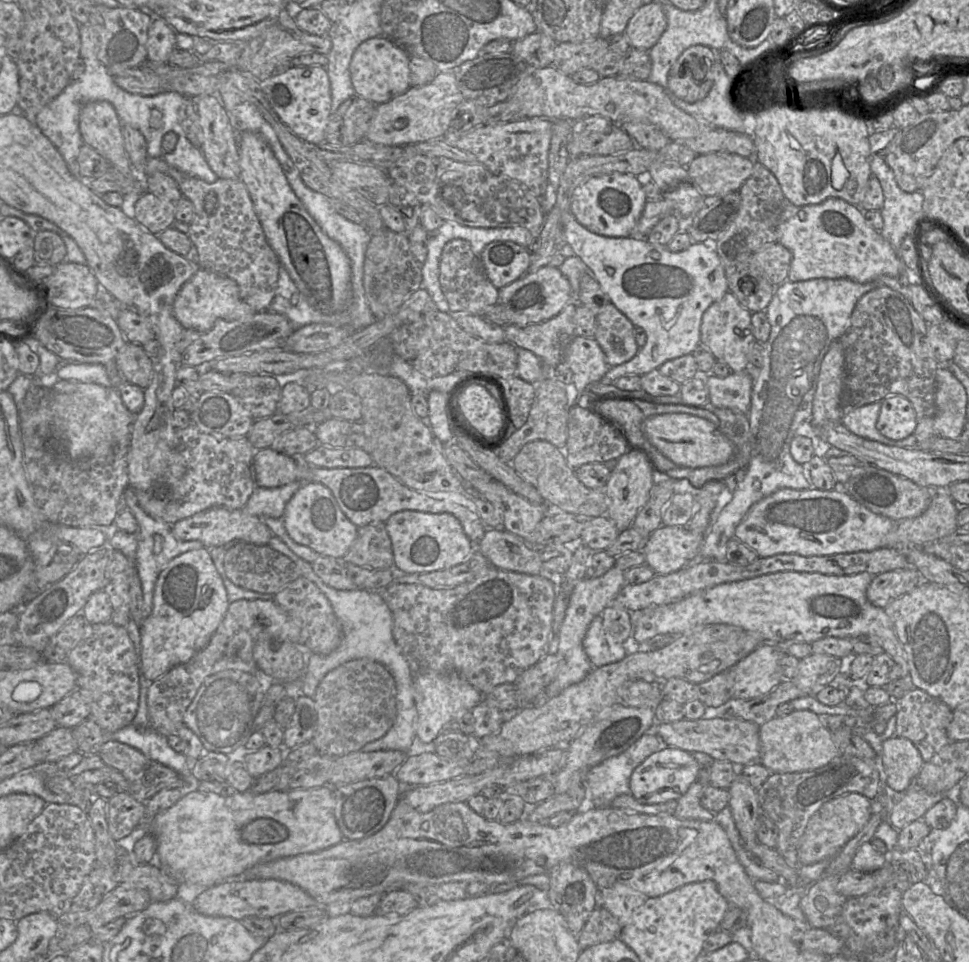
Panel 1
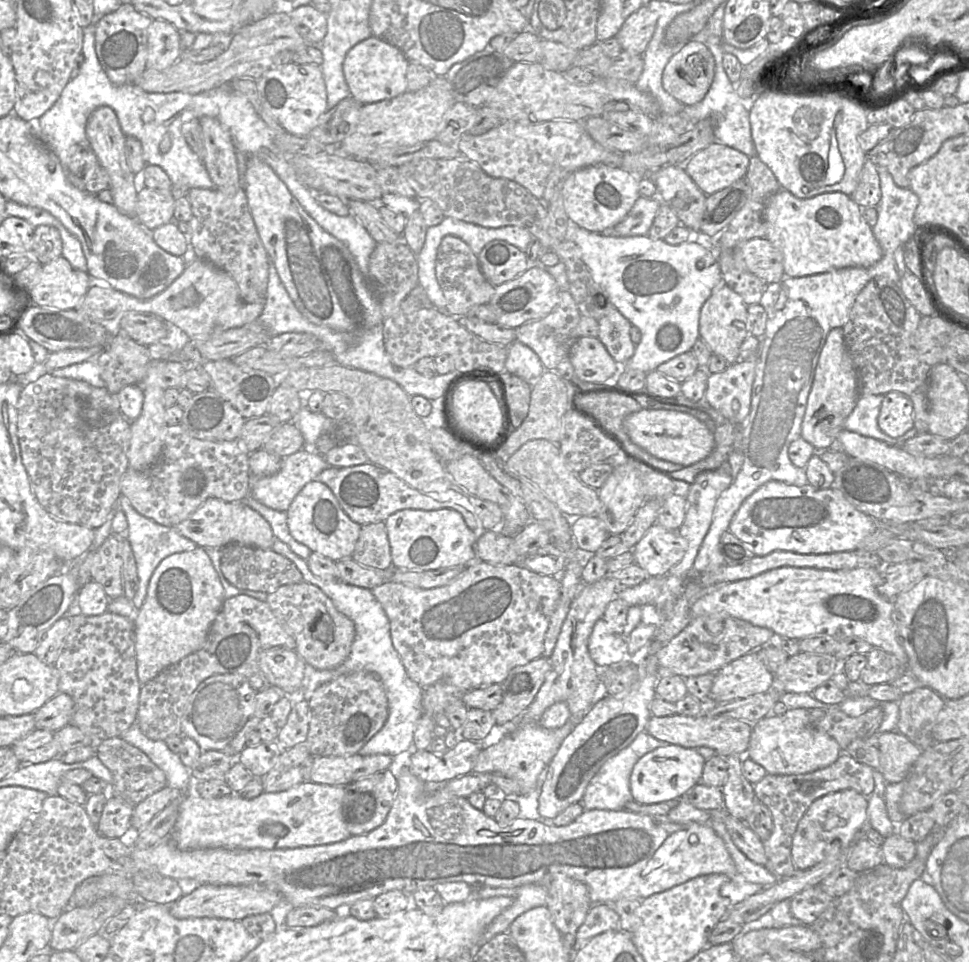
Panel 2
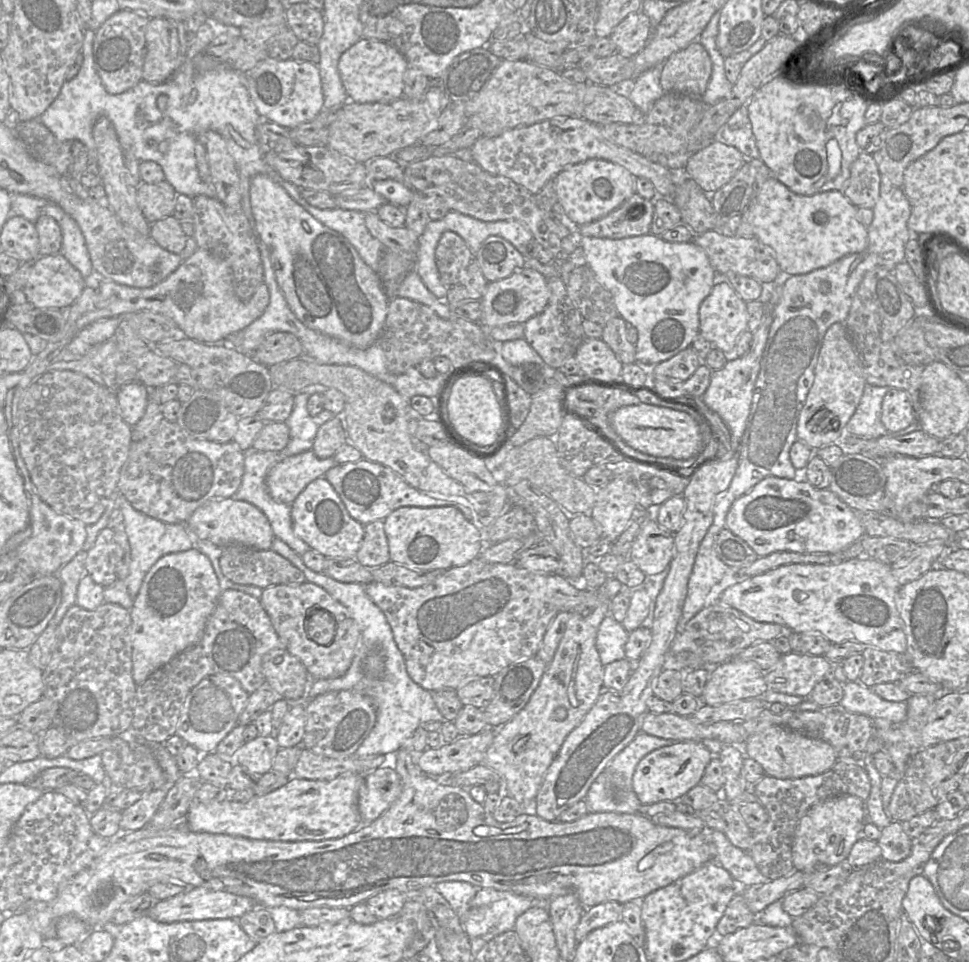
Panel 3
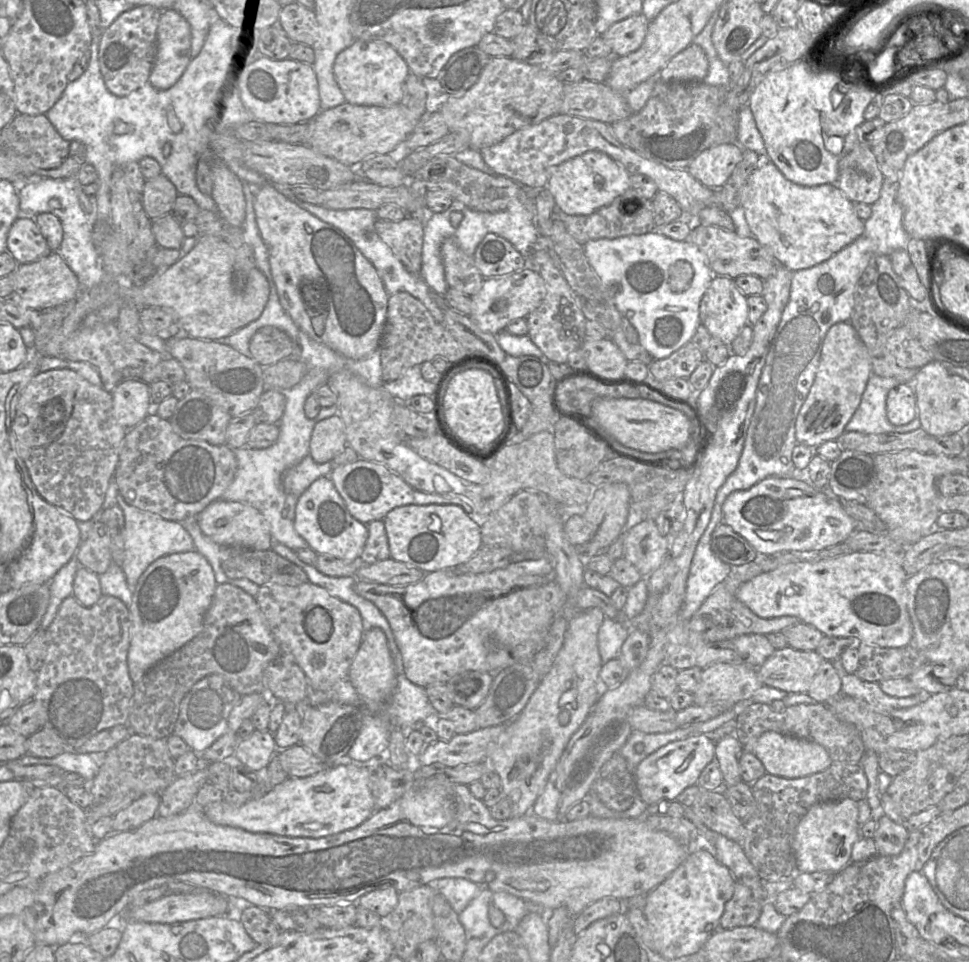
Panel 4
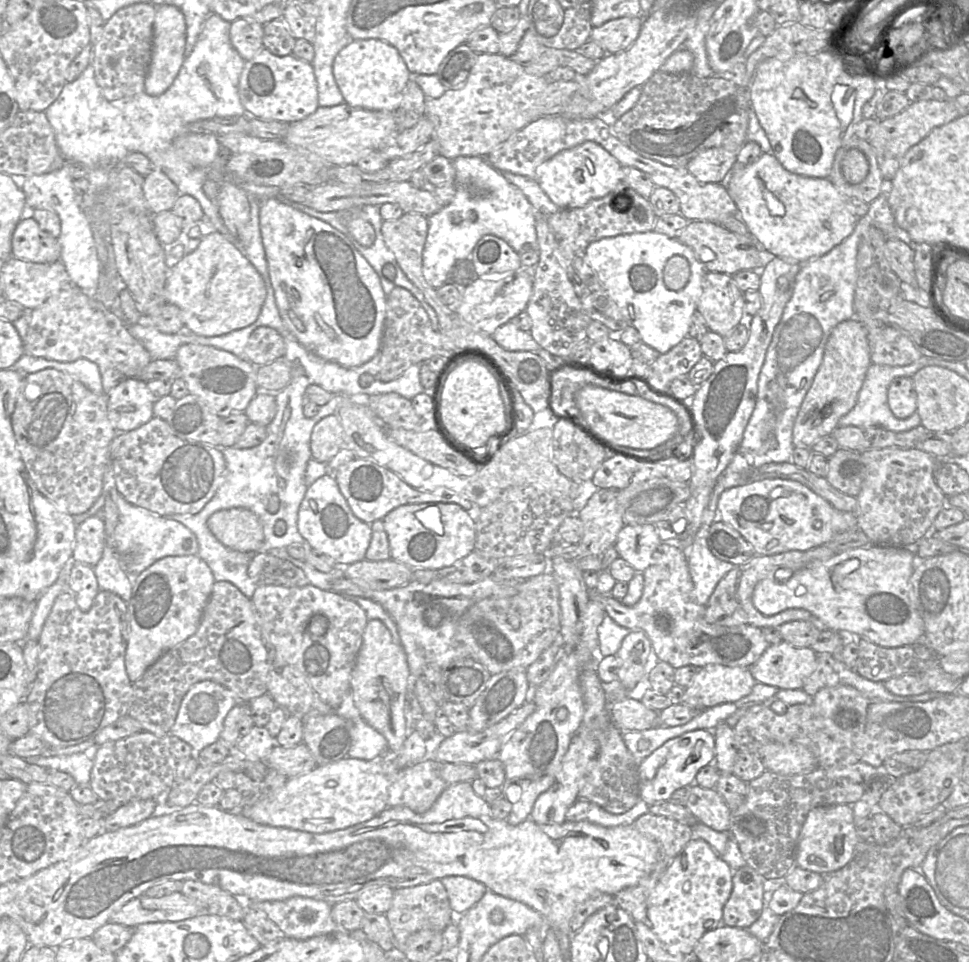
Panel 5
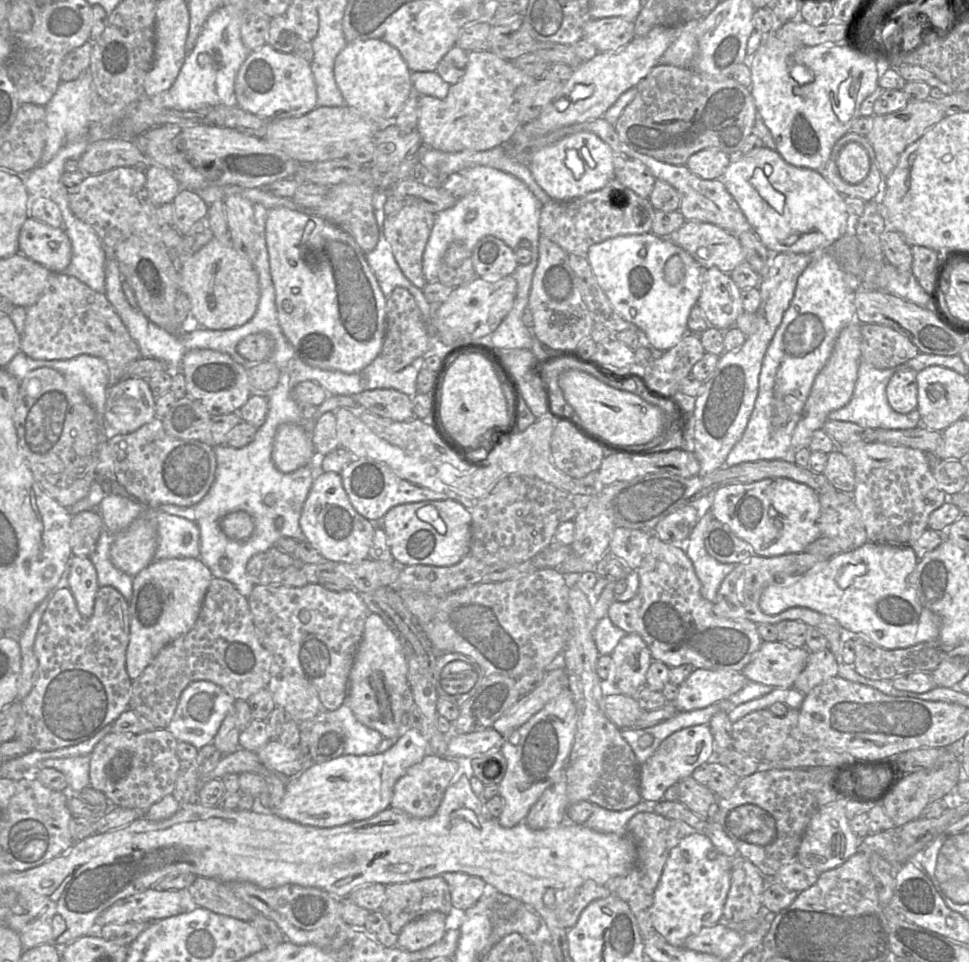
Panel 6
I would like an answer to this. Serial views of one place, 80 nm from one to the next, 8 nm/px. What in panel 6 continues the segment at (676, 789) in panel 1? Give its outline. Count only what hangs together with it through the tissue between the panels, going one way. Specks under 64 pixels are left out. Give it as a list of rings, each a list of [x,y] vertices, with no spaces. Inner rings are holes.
[[[708,724],[683,728],[667,737],[640,767],[640,795],[653,805],[663,799],[668,787],[692,775],[693,771],[708,763],[715,755],[713,735]]]

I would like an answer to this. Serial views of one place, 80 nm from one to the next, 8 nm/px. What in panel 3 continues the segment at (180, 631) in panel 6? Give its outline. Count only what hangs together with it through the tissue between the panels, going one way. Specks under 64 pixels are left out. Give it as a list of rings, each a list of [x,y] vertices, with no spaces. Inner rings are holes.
[[[195,547],[161,557],[146,574],[131,612],[132,675],[137,686],[179,653],[197,644],[214,612],[221,588],[210,559]]]

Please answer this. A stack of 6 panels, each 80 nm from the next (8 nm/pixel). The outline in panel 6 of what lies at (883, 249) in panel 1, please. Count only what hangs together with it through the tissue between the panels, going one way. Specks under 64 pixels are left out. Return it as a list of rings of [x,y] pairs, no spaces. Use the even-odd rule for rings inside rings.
[[[762,146],[746,155],[733,157],[721,181],[738,204],[751,229],[768,250],[777,253],[819,253],[830,249],[851,229],[852,218],[847,211],[844,196],[819,171],[793,166],[776,150]]]

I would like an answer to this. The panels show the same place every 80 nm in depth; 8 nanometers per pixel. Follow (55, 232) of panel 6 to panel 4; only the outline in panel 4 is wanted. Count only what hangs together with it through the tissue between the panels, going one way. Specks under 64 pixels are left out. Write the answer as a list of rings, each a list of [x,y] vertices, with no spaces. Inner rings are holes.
[[[18,218],[12,224],[6,251],[18,264],[32,263],[52,253],[35,219],[27,218]]]

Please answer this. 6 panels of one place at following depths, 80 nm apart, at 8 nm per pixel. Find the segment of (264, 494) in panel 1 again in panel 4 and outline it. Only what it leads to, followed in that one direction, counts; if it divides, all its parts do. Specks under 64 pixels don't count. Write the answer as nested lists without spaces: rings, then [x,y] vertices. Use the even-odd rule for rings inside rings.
[[[308,454],[301,462],[284,472],[283,489],[288,494],[300,496],[316,479],[329,476],[333,468],[332,461],[317,463]]]

